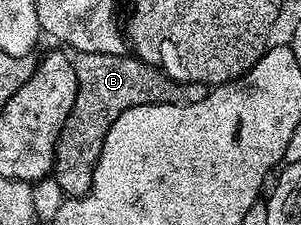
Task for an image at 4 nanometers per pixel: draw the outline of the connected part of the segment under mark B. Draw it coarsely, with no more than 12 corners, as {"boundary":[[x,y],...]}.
{"boundary":[[128,52],[72,58],[78,92],[52,174],[68,198],[90,192],[106,132],[122,112],[201,102]]}

